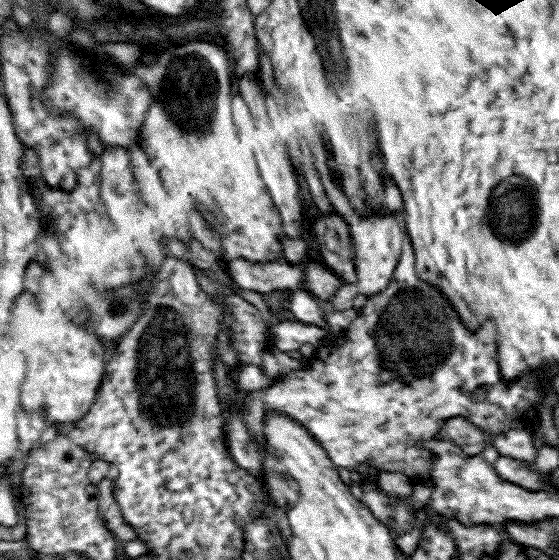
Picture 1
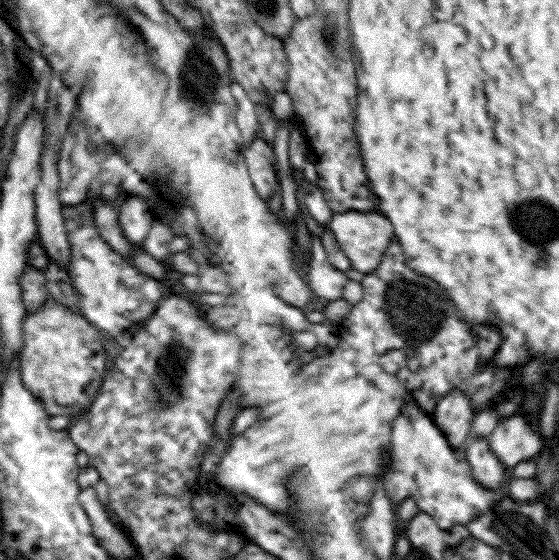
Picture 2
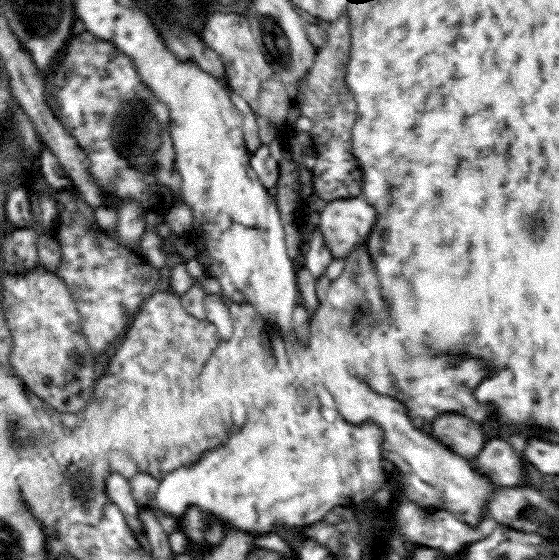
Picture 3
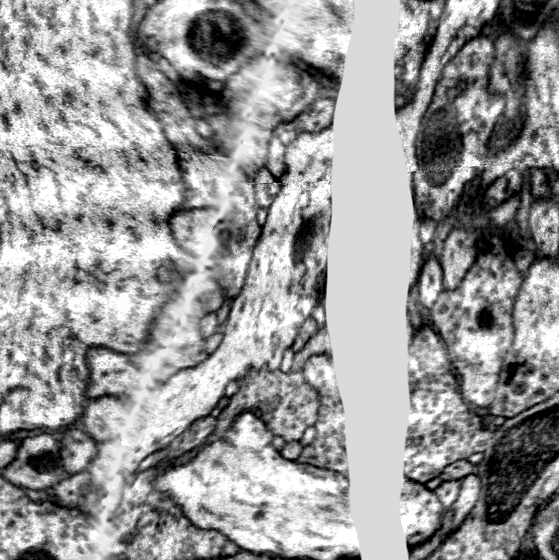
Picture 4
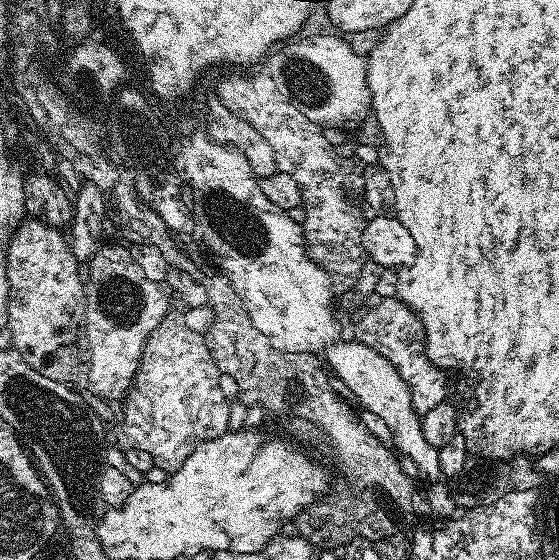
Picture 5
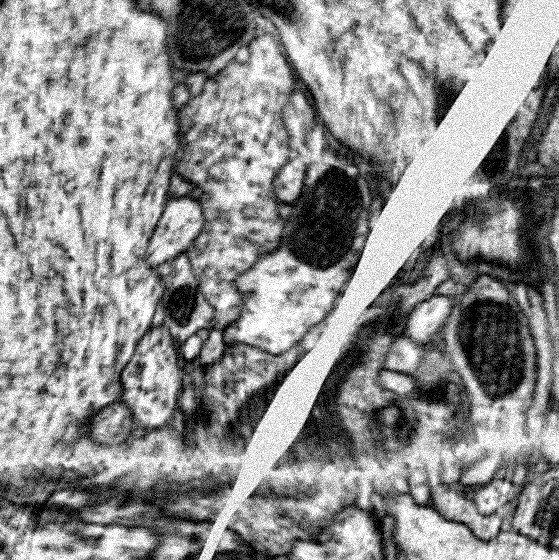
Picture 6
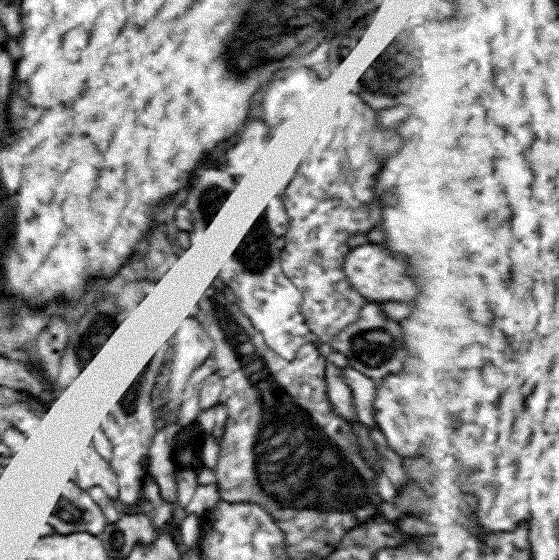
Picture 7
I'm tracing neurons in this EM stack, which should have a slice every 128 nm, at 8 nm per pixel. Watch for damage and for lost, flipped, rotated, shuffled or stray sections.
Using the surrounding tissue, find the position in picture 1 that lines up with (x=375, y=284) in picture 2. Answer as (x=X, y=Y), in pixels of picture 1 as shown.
(x=379, y=309)

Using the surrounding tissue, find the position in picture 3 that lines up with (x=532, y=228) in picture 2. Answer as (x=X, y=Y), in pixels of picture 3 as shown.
(x=530, y=236)

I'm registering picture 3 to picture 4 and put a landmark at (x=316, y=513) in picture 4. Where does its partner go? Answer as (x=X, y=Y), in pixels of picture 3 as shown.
(x=220, y=500)

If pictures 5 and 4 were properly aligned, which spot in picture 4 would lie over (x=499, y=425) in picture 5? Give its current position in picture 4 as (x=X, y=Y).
(x=41, y=414)

